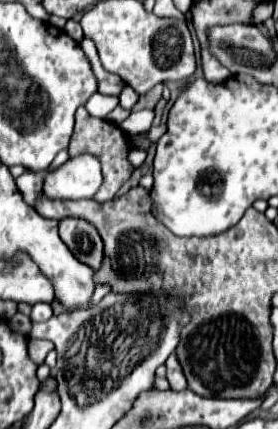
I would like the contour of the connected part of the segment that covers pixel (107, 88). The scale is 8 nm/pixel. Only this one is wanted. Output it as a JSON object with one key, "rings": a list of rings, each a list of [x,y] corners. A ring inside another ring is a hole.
{"rings":[[[93,46],[93,54],[87,56],[89,62],[91,62],[91,68],[93,68],[93,74],[97,78],[97,84],[99,84],[99,92],[101,94],[111,94],[111,96],[117,96],[121,90],[123,90],[123,80],[119,80],[119,76],[115,74],[109,74],[101,62],[99,62],[99,56],[95,52],[95,46]]]}

